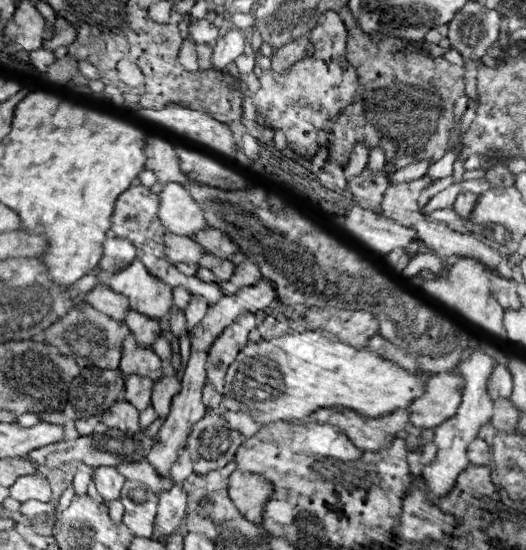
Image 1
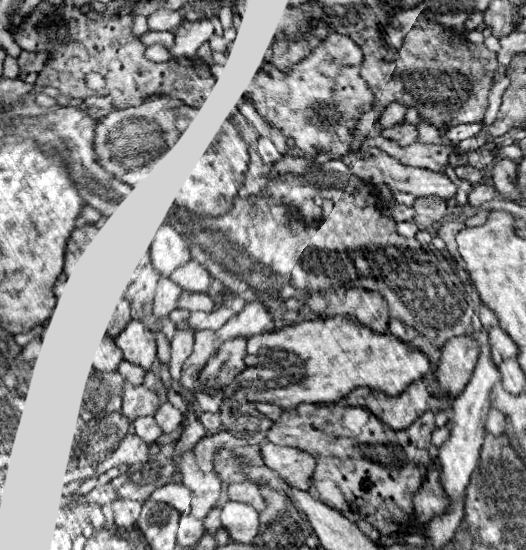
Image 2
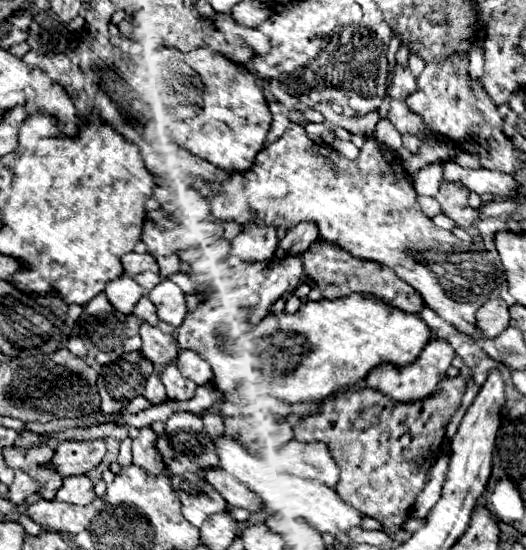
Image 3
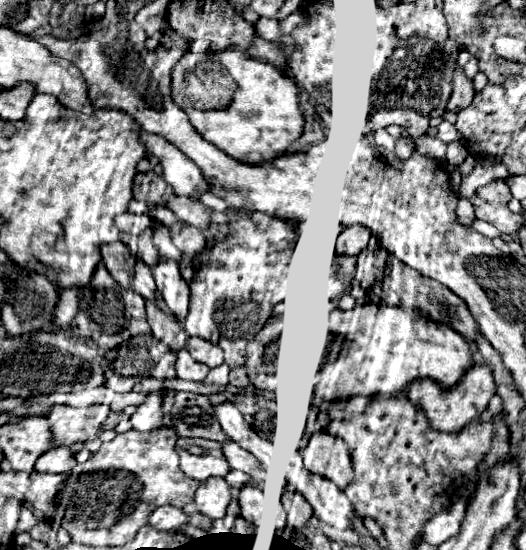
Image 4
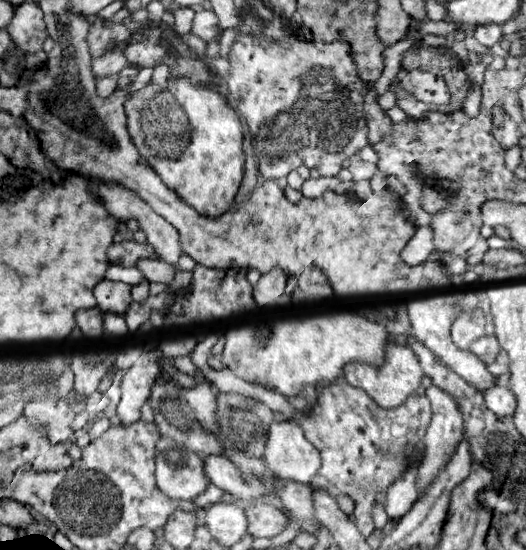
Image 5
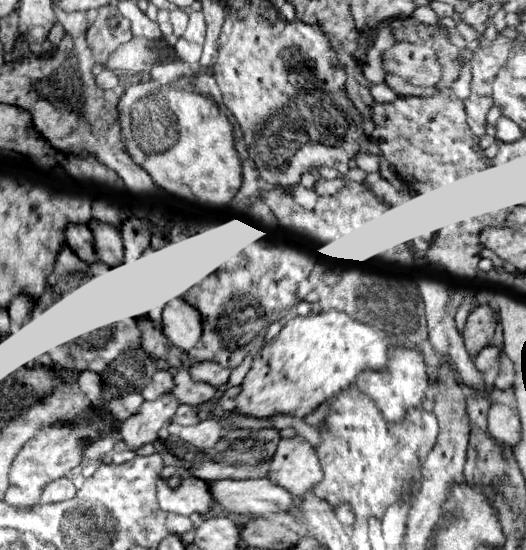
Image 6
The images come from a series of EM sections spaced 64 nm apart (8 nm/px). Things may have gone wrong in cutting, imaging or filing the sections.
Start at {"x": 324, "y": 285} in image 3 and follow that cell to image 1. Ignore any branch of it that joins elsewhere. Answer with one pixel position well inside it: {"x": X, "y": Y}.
{"x": 356, "y": 328}

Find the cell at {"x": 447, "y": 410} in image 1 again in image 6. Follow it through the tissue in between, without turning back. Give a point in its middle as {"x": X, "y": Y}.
{"x": 481, "y": 326}

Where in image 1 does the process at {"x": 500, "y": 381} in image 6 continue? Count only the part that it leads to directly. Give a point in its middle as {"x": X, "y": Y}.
{"x": 505, "y": 418}

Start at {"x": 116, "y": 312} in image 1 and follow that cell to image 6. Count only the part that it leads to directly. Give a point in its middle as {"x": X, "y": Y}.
{"x": 81, "y": 240}

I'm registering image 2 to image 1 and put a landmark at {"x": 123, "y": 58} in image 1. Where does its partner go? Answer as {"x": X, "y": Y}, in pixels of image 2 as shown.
{"x": 87, "y": 71}

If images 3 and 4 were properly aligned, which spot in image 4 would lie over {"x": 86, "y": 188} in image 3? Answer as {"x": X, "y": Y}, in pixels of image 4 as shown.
{"x": 89, "y": 153}

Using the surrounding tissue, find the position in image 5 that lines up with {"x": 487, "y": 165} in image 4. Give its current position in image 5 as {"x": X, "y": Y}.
{"x": 451, "y": 191}

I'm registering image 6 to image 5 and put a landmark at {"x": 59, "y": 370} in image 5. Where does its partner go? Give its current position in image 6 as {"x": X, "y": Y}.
{"x": 75, "y": 397}

